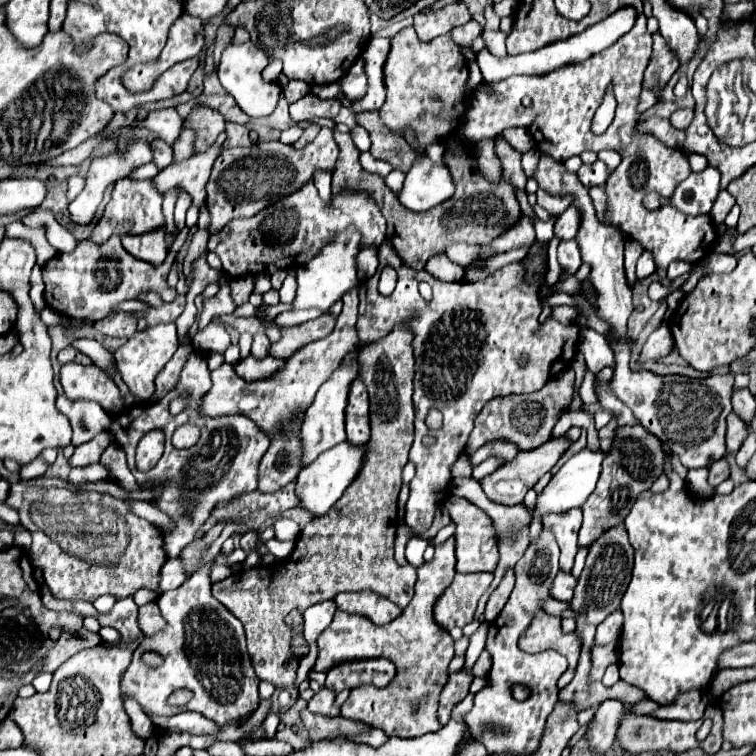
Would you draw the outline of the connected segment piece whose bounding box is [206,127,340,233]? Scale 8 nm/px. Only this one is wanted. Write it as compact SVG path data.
M322 127L318 137L304 149L294 149L280 141L254 143L250 147L224 149L214 167L210 181L206 185L206 207L210 211L210 233L218 233L232 219L254 217L278 199L300 191L308 181L314 179L316 171L334 171L340 155L340 147L334 141L334 131Z

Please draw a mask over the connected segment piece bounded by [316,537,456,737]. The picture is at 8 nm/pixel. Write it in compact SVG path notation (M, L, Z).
M454 537L446 539L444 543L436 545L436 553L434 559L424 563L418 569L418 581L416 581L416 593L410 601L410 605L402 611L400 617L396 617L394 621L386 623L386 625L374 625L370 619L362 617L362 615L352 615L352 613L344 613L344 611L336 611L334 621L330 623L330 627L326 627L320 637L318 637L318 659L316 665L324 665L324 655L358 655L358 657L386 657L390 661L394 661L396 665L396 675L391 683L385 688L376 688L371 685L362 685L350 691L350 697L346 699L346 703L342 705L340 713L348 719L356 719L362 721L373 728L386 731L386 735L396 735L396 737L418 737L422 733L430 733L430 731L438 731L442 725L438 723L436 717L436 709L438 709L438 697L440 691L448 679L448 663L454 657L454 639L450 637L448 631L444 631L442 627L438 627L436 619L434 619L434 605L438 601L438 597L444 593L444 589L452 583L456 575L456 555L454 555Z

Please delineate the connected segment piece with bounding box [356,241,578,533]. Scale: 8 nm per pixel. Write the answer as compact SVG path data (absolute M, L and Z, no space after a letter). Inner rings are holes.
M384 241L378 247L378 259L380 265L376 275L360 285L360 313L356 329L364 345L382 341L394 325L406 323L414 333L416 439L410 449L410 461L416 467L416 475L410 481L406 523L416 533L426 533L432 525L436 509L448 495L448 487L452 483L450 469L466 447L476 415L488 401L496 397L510 393L534 393L542 389L554 375L556 361L562 355L566 341L566 365L572 361L578 345L578 327L562 327L562 323L552 317L548 317L544 323L538 323L538 315L542 311L536 295L538 283L524 281L522 263L510 263L482 281L446 283L424 269L414 271L406 267L398 259L390 241ZM386 265L398 271L398 285L388 297L380 295L378 291L378 277ZM420 281L426 281L432 287L430 301L420 295ZM522 355L528 357L524 365L520 365ZM430 409L438 409L444 415L444 427L438 431L430 431L424 423ZM424 435L434 435L436 443L424 447Z

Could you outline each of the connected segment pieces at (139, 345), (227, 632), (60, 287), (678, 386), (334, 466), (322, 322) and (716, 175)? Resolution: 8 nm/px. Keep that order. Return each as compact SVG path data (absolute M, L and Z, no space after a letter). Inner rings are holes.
M160 323L146 331L138 331L120 349L116 349L114 357L116 357L118 369L136 400L149 400L154 395L156 375L170 361L176 349L178 349L178 333L174 323Z
M242 549L232 553L218 553L210 563L198 569L190 581L184 581L182 587L166 591L158 597L158 607L166 619L162 633L144 637L138 649L132 655L128 669L122 675L122 699L136 699L148 715L176 715L182 711L198 711L216 723L226 723L230 719L252 713L258 707L258 683L250 655L246 651L246 635L242 623L212 595L210 569L214 565L234 565L244 561L247 555ZM144 651L158 651L166 657L164 665L158 669L146 667L140 661ZM180 687L194 691L194 697L184 707L170 707L166 697Z
M187 227L178 232L176 241L171 247L174 251L168 253L167 261L162 265L152 265L130 255L122 247L118 235L112 235L106 243L100 243L100 245L84 239L76 245L74 251L58 253L42 267L42 277L46 283L46 289L44 289L46 305L56 309L58 313L88 317L90 321L96 321L106 317L110 311L114 311L122 301L136 299L138 295L148 291L158 293L163 301L174 301L177 292L176 289L168 287L166 275L170 271L170 261L172 265L188 234Z
M596 313L588 317L588 327L602 333L616 355L614 377L608 381L610 391L626 407L632 409L634 417L648 431L658 435L658 439L662 439L662 443L680 457L684 467L710 467L712 461L720 459L726 453L724 435L726 417L732 411L730 395L734 387L734 373L712 375L706 379L690 379L684 375L658 375L646 369L632 371L629 365L631 350L628 347L628 337L622 341L612 341L609 325L602 323Z
M348 441L340 443L338 447L332 447L330 451L324 451L318 455L318 459L310 465L306 465L298 477L296 477L296 497L300 501L300 507L306 509L312 515L324 515L344 493L344 489L350 485L354 475L358 475L358 467L362 465L362 455L366 447L354 447Z
M324 313L322 317L312 319L312 321L304 323L304 325L286 327L282 331L282 339L278 343L270 345L270 355L272 357L280 357L280 359L288 359L302 345L328 335L334 329L334 323L336 323L336 317L330 315L330 313Z
M706 167L704 171L690 173L670 197L670 203L686 215L710 213L720 191L720 171L716 167Z

